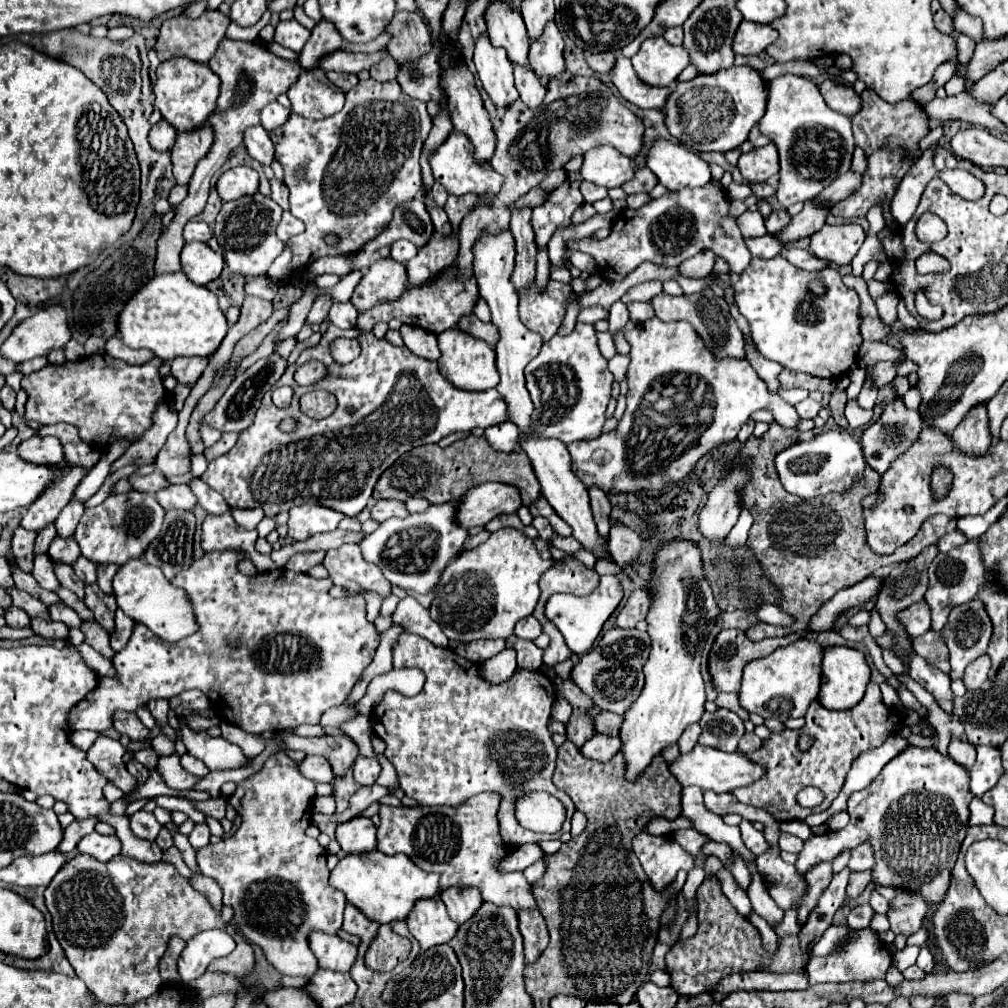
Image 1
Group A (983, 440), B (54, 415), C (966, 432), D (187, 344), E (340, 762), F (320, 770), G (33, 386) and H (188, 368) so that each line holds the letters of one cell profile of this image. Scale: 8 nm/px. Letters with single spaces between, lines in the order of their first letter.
A C
B G
D
E
F
H

